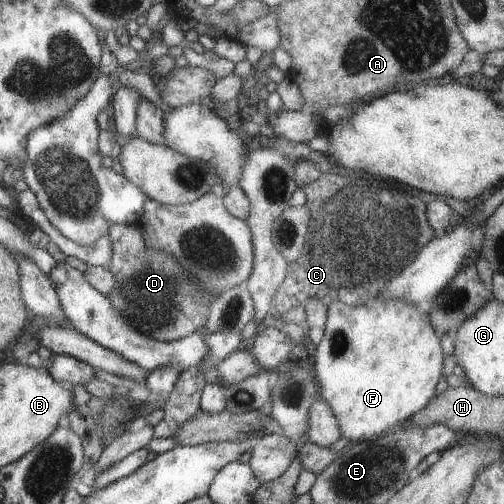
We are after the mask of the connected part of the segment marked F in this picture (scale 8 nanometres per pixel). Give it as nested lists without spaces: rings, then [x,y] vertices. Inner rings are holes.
[[[377,298],[353,306],[340,302],[332,302],[326,306],[323,336],[319,340],[319,343],[315,345],[315,350],[313,350],[312,372],[315,384],[317,384],[317,398],[321,398],[329,406],[329,410],[331,410],[331,414],[333,414],[337,422],[337,426],[339,426],[341,437],[347,438],[349,443],[364,442],[365,440],[369,440],[369,438],[379,437],[389,430],[396,429],[399,426],[403,427],[415,412],[423,408],[433,398],[435,384],[437,384],[441,377],[443,356],[445,354],[441,350],[440,338],[435,335],[431,324],[429,324],[427,314],[415,310],[415,304],[411,304],[411,302],[409,304],[403,302],[403,300],[389,300],[387,302],[387,300],[377,300]]]

